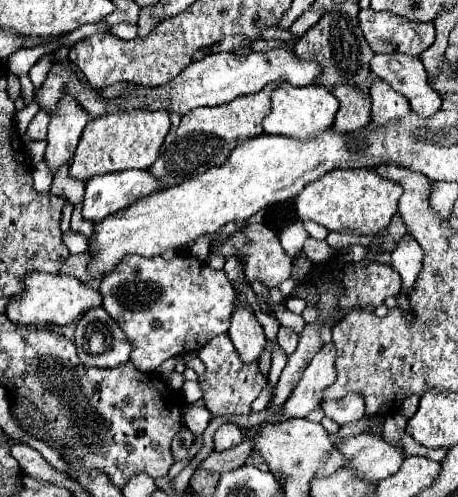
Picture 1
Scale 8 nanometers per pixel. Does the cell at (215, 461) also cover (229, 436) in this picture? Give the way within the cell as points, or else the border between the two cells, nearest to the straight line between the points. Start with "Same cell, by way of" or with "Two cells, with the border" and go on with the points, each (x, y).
Two cells, with the border (214, 451), (229, 451), (230, 449), (236, 448), (238, 445), (240, 445), (240, 443), (242, 443), (242, 441), (245, 438)

